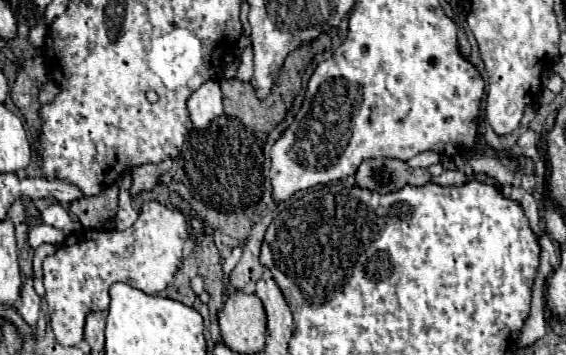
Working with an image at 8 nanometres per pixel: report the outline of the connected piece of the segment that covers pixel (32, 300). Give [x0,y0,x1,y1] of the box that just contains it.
[19,278,41,326]

